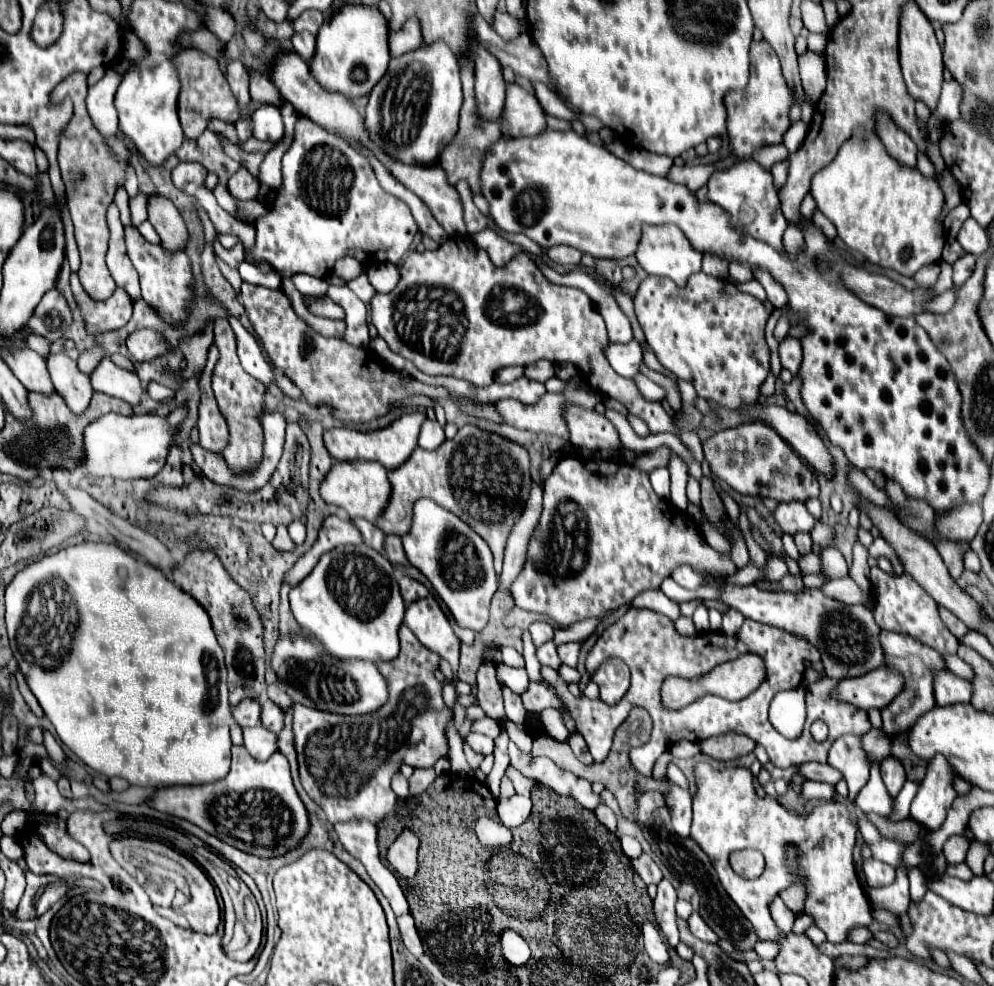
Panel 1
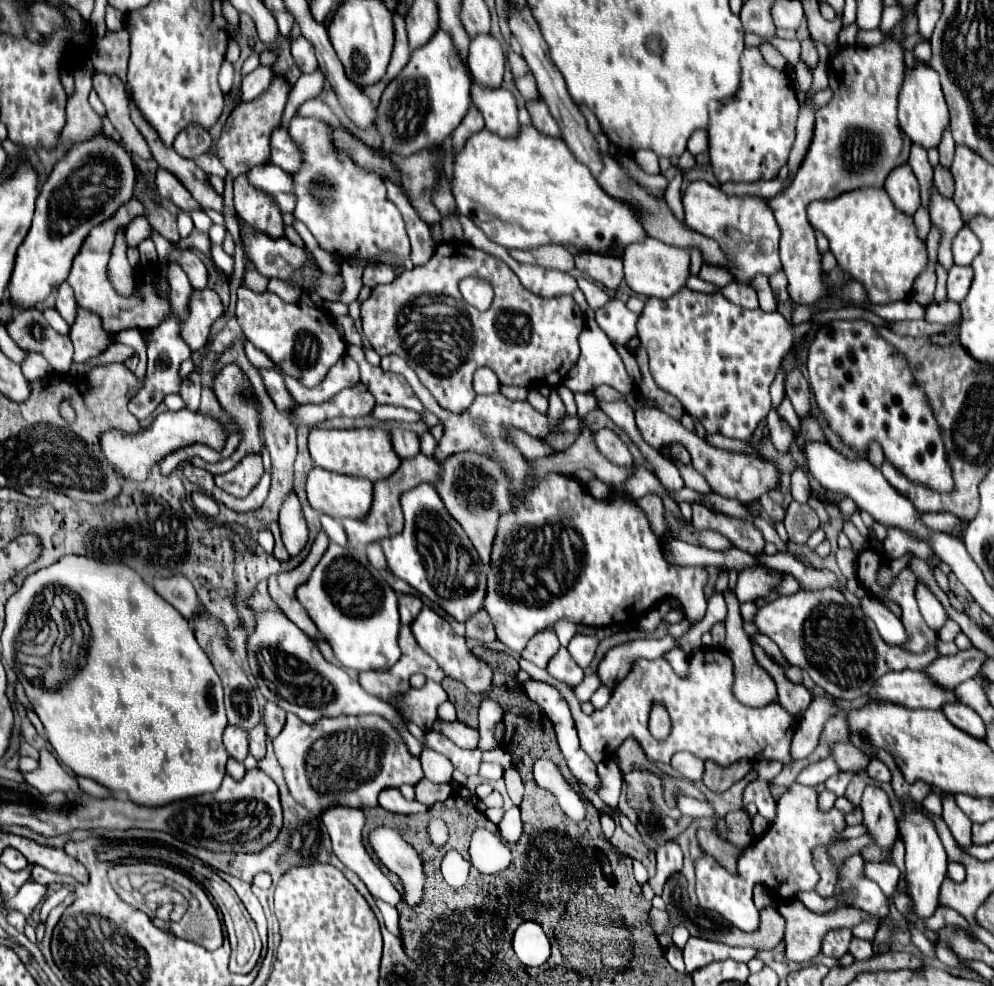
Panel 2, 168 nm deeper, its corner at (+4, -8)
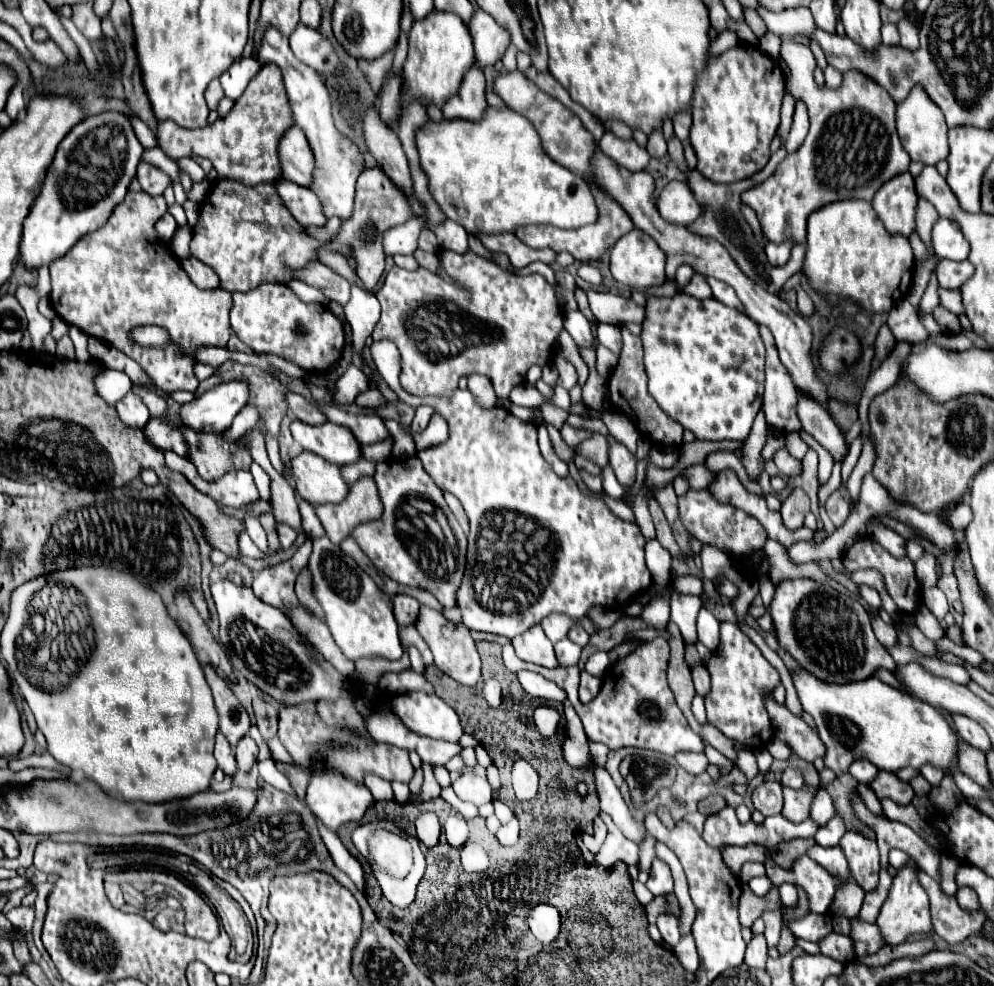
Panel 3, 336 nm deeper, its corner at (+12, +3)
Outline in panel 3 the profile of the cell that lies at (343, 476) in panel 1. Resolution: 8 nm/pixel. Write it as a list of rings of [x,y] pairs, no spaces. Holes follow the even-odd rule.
[[[302,451],[292,459],[292,477],[296,491],[312,505],[342,503],[346,493],[350,493],[350,485],[342,477],[340,467],[310,451]]]

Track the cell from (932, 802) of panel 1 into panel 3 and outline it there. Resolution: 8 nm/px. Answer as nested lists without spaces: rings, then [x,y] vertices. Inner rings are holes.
[[[910,857],[906,865],[902,865],[898,869],[898,875],[894,877],[894,883],[892,883],[892,889],[890,889],[890,895],[888,899],[884,901],[882,905],[882,911],[876,919],[876,925],[880,927],[882,935],[884,935],[884,941],[888,945],[898,945],[902,941],[906,941],[906,937],[910,933],[924,933],[924,935],[932,935],[934,927],[930,923],[930,909],[928,909],[928,895],[924,891],[924,887],[918,883],[918,863]]]

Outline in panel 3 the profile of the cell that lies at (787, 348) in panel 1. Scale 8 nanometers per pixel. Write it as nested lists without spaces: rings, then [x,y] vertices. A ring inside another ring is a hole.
[[[798,391],[798,417],[802,429],[810,433],[822,447],[826,447],[834,455],[834,459],[842,459],[846,455],[844,435],[828,417],[826,409],[816,399],[810,399],[810,395],[806,395],[804,391]]]

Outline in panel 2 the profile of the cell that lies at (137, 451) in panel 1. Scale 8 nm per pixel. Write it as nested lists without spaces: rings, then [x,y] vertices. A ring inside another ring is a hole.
[[[188,408],[178,410],[178,412],[164,412],[158,414],[156,420],[150,424],[150,428],[142,428],[138,434],[122,434],[118,430],[108,430],[106,434],[102,434],[100,438],[100,446],[102,452],[106,454],[106,458],[110,462],[114,462],[114,468],[128,478],[128,474],[136,468],[152,468],[156,466],[166,454],[190,446],[190,444],[206,444],[206,446],[214,446],[214,448],[224,448],[226,444],[226,430],[222,426],[220,420],[212,418],[210,414],[202,414],[202,412],[192,412]]]

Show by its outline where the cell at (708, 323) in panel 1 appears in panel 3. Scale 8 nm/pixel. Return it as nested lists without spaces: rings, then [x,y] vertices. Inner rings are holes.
[[[684,291],[674,297],[648,295],[644,305],[646,321],[642,321],[644,365],[648,373],[648,391],[658,405],[684,429],[690,429],[696,439],[724,441],[746,439],[758,409],[762,407],[764,391],[764,343],[760,339],[758,323],[746,313],[720,303],[718,299],[696,299]]]

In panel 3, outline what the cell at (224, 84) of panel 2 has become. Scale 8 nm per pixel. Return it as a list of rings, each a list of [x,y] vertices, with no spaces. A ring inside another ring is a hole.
[[[214,79],[214,81],[210,83],[210,87],[206,89],[206,101],[208,101],[208,107],[210,107],[210,109],[216,109],[222,97],[224,97],[222,85],[220,85],[218,79]]]

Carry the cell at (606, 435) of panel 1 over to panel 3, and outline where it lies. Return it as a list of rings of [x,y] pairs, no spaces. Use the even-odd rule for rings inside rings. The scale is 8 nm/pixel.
[[[612,435],[608,437],[608,461],[618,481],[630,487],[636,479],[636,457],[632,457],[628,449],[620,441],[616,441]]]

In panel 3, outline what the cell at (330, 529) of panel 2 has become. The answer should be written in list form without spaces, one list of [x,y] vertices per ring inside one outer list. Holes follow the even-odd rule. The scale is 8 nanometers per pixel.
[[[302,501],[300,503],[300,515],[302,515],[302,527],[308,533],[308,537],[314,539],[314,537],[324,537],[326,535],[324,527],[318,521],[318,515],[316,515],[316,511],[314,511],[312,505],[308,505],[306,501]]]

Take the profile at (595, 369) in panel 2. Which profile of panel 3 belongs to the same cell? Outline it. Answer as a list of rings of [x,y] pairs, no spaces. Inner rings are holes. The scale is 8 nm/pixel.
[[[568,311],[564,315],[564,329],[572,335],[578,347],[592,347],[594,345],[594,335],[588,319],[580,311]]]

